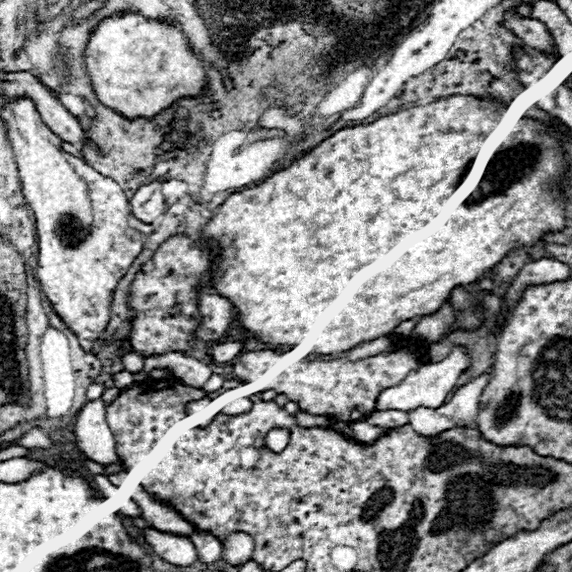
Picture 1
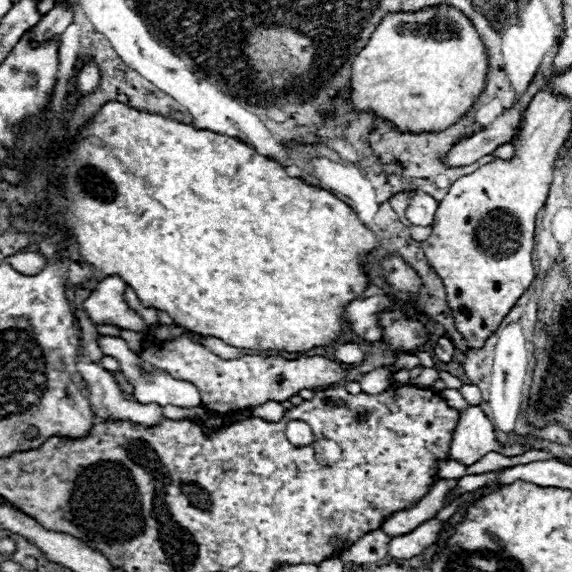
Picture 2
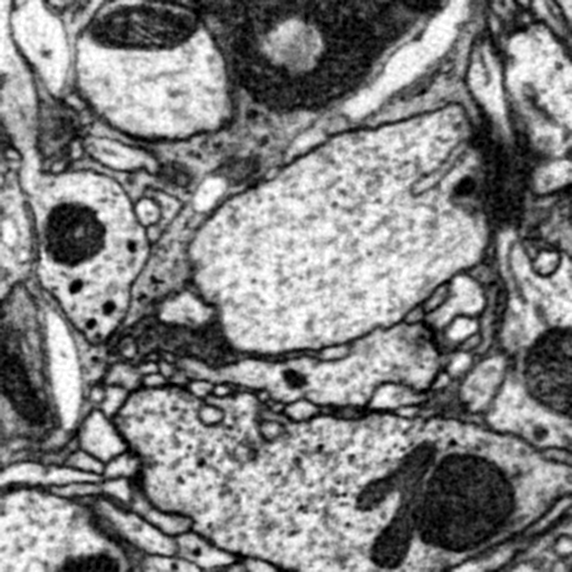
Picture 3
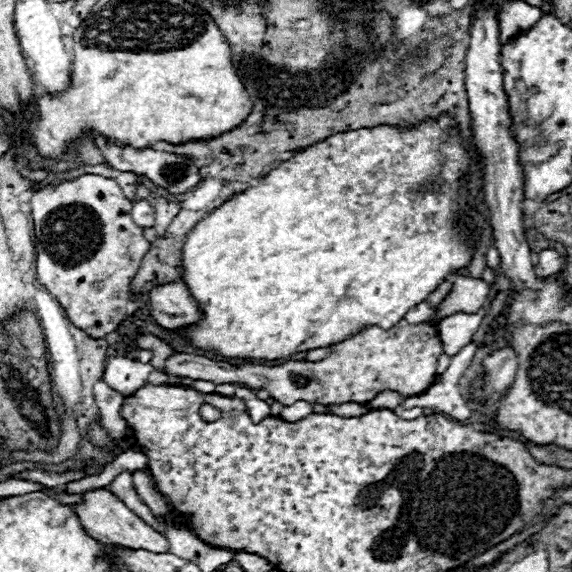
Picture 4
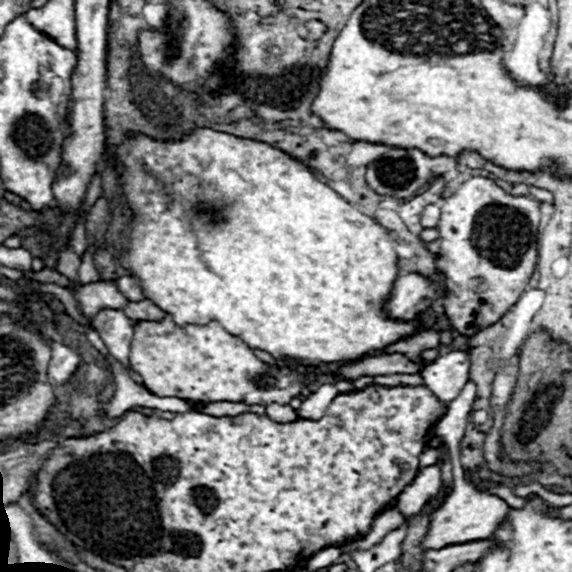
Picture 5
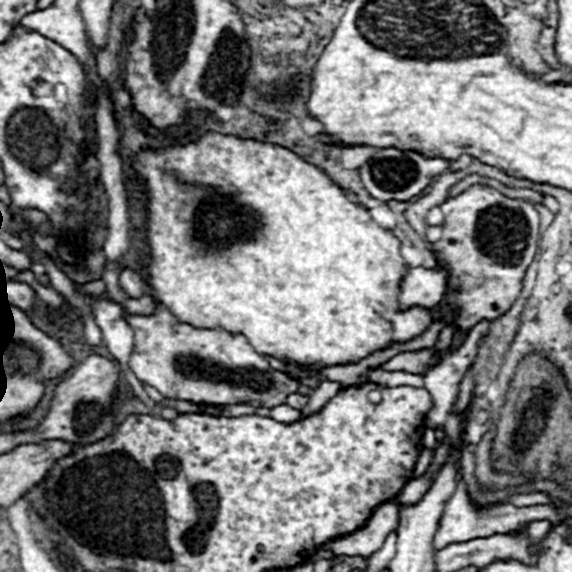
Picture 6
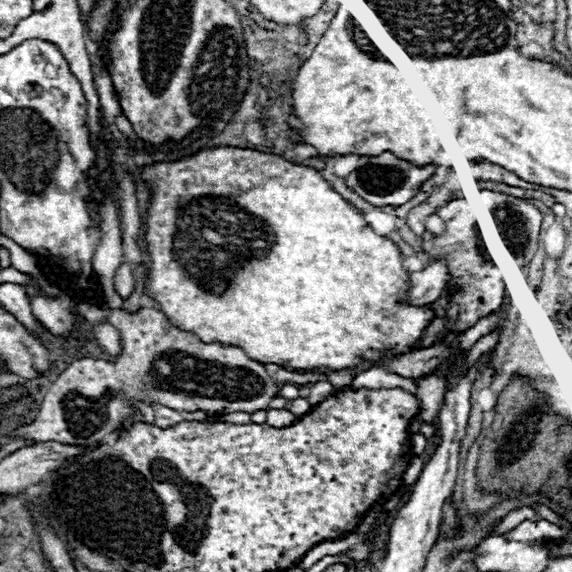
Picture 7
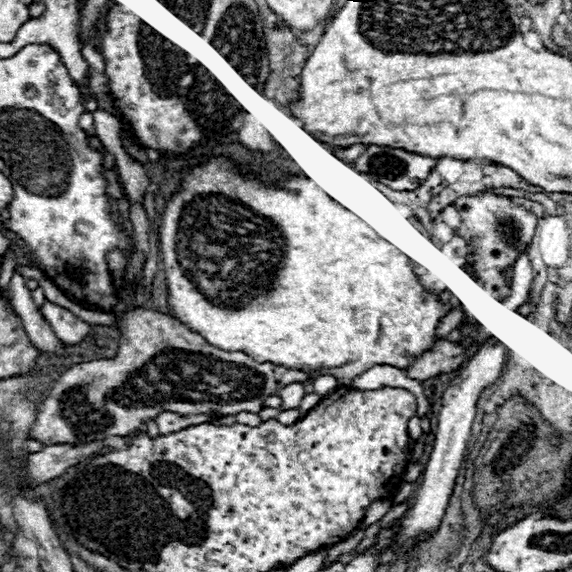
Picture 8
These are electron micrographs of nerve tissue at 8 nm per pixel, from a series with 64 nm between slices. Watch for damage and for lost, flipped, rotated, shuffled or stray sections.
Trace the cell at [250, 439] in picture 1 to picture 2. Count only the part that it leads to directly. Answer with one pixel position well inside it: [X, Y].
[161, 502]

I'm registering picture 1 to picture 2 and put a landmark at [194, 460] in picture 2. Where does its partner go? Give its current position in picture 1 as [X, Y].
[381, 464]

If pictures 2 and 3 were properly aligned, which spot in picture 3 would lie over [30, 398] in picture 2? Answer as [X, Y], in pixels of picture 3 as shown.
[541, 398]

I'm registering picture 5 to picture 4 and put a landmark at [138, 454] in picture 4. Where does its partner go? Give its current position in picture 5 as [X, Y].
[433, 454]

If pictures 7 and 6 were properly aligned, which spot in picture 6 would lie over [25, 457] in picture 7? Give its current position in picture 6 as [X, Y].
[29, 454]

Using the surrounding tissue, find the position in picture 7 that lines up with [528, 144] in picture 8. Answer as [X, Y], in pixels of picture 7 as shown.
[528, 146]

